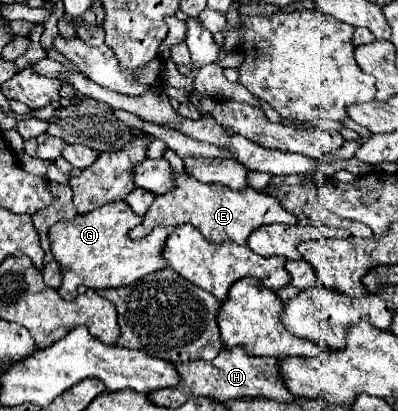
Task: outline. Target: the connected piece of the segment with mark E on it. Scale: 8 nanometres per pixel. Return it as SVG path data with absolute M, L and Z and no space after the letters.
M166 149L163 156L175 172L175 188L163 196L155 196L151 208L143 216L143 222L135 226L129 232L131 240L139 240L147 236L155 226L181 226L181 224L193 224L209 242L221 244L221 242L237 242L245 244L247 236L261 224L297 224L297 218L281 208L279 200L275 196L243 188L243 192L235 192L231 188L223 188L221 184L201 184L191 176L185 176L183 160L171 149Z

